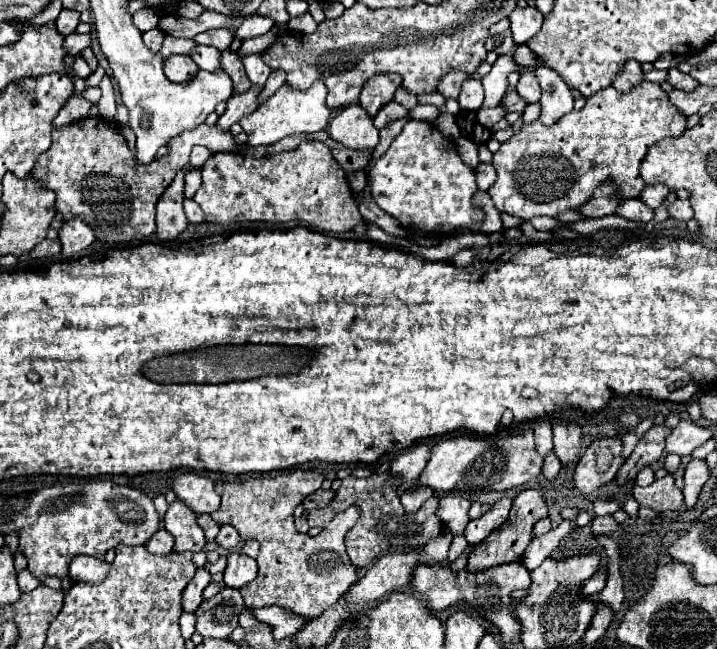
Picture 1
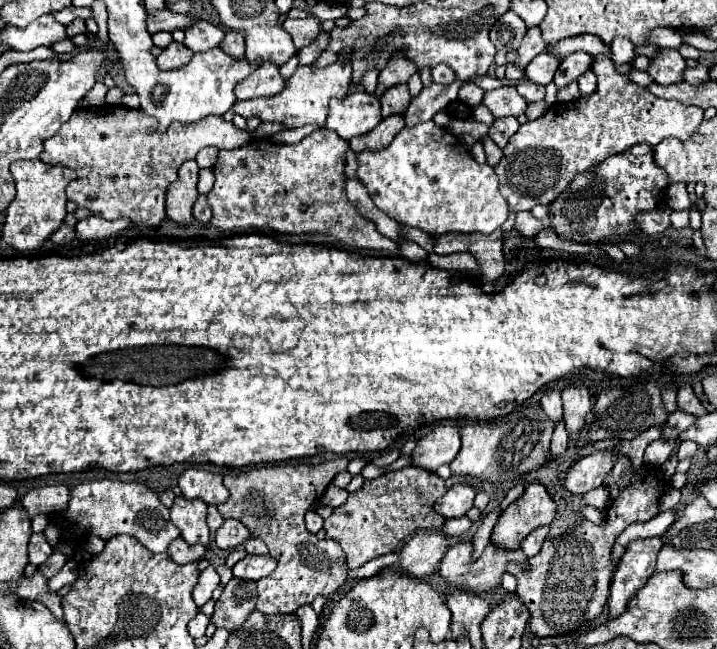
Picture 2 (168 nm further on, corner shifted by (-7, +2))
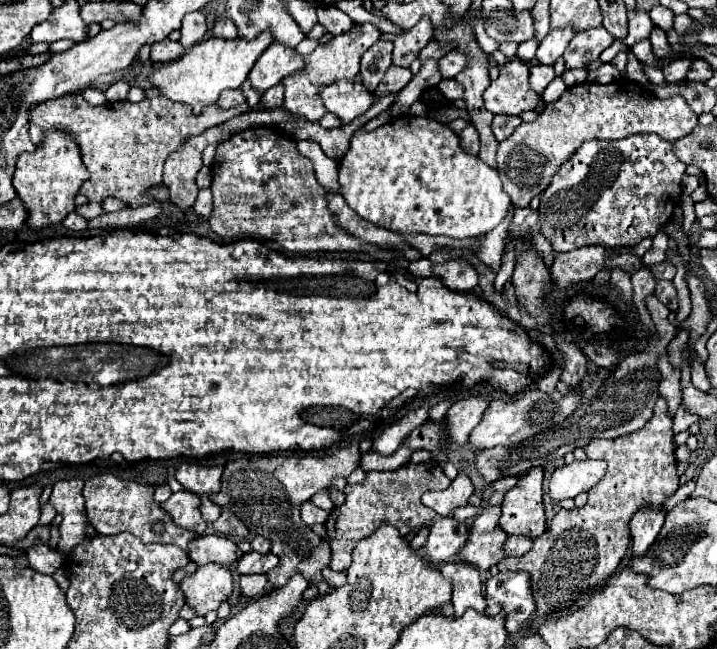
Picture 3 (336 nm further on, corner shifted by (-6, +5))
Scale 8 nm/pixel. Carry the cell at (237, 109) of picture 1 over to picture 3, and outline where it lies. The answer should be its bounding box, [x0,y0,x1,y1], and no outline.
[248,43,302,93]

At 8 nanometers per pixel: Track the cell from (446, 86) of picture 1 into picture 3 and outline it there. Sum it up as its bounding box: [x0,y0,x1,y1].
[438,51,466,79]

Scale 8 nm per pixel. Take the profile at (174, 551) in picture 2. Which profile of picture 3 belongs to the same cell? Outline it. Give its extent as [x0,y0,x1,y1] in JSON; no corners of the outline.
[188,535,242,565]

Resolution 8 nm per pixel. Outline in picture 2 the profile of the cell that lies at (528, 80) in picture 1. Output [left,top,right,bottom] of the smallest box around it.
[525,50,561,86]

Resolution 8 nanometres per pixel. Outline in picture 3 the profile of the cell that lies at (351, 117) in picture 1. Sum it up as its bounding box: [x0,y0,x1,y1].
[322,81,374,125]

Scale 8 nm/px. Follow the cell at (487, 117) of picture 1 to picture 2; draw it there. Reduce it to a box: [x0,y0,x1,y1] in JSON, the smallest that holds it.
[483,84,527,118]

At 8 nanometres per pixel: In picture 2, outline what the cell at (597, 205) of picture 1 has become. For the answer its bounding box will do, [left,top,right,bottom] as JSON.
[549,142,667,242]

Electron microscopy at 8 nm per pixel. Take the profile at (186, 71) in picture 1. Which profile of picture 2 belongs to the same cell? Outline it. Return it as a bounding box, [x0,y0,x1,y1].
[157,42,193,70]

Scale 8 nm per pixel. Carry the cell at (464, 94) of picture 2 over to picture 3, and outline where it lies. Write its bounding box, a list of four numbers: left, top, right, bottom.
[438,79,464,101]

